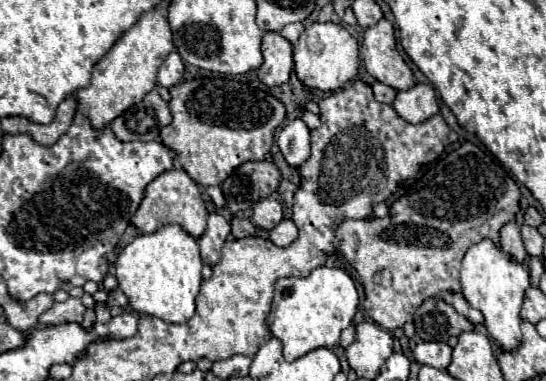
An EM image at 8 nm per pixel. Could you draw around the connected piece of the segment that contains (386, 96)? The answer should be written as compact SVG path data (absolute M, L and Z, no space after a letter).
M375 81L373 85L371 85L371 89L373 89L373 95L375 95L375 99L379 101L379 103L393 103L393 99L395 99L395 89L391 89L389 85L383 85L383 83L379 83L379 81Z

